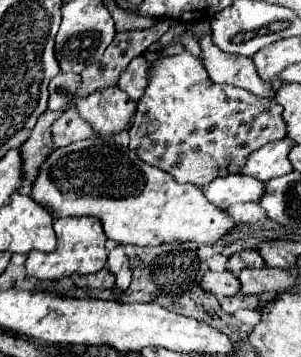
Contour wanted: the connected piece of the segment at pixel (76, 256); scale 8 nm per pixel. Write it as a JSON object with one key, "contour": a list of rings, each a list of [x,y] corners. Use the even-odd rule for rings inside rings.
{"contour":[[[69,216],[69,218],[59,218],[53,224],[59,246],[55,252],[39,252],[39,250],[31,250],[27,254],[27,276],[33,276],[37,280],[59,280],[63,276],[71,276],[71,274],[93,274],[97,270],[101,270],[107,262],[107,252],[105,252],[105,242],[107,236],[101,228],[101,220],[93,218],[93,216]]]}

